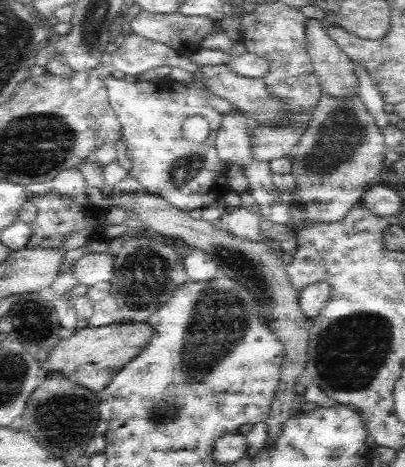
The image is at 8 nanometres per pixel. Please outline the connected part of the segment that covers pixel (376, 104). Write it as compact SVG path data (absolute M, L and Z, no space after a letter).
M352 62L355 76L359 81L359 98L365 105L368 113L374 118L379 130L384 131L389 125L388 115L384 112L385 102L373 83L367 69L361 63Z

